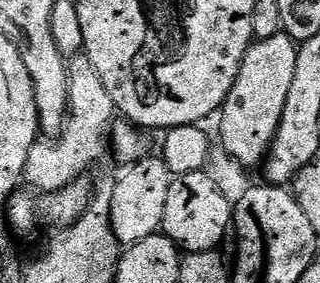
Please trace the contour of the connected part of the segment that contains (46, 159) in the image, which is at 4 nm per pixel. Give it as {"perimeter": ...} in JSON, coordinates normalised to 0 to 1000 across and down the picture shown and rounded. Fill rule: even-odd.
{"perimeter":[[[250,191],[219,216],[222,364],[209,442],[197,466],[169,488],[125,491],[91,530],[78,636],[100,668],[169,671],[222,650],[263,618],[259,608],[294,565],[309,565],[341,537],[341,484],[353,428],[366,410],[359,364],[341,346],[341,318],[316,290],[303,247],[266,191]]]}

